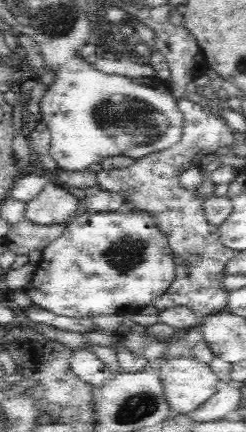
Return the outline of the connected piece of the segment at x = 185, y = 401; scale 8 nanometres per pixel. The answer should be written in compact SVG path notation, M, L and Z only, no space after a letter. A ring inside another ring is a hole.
M190 356L162 360L158 372L164 400L172 414L180 416L190 416L194 410L202 408L220 384L218 376L206 362Z

